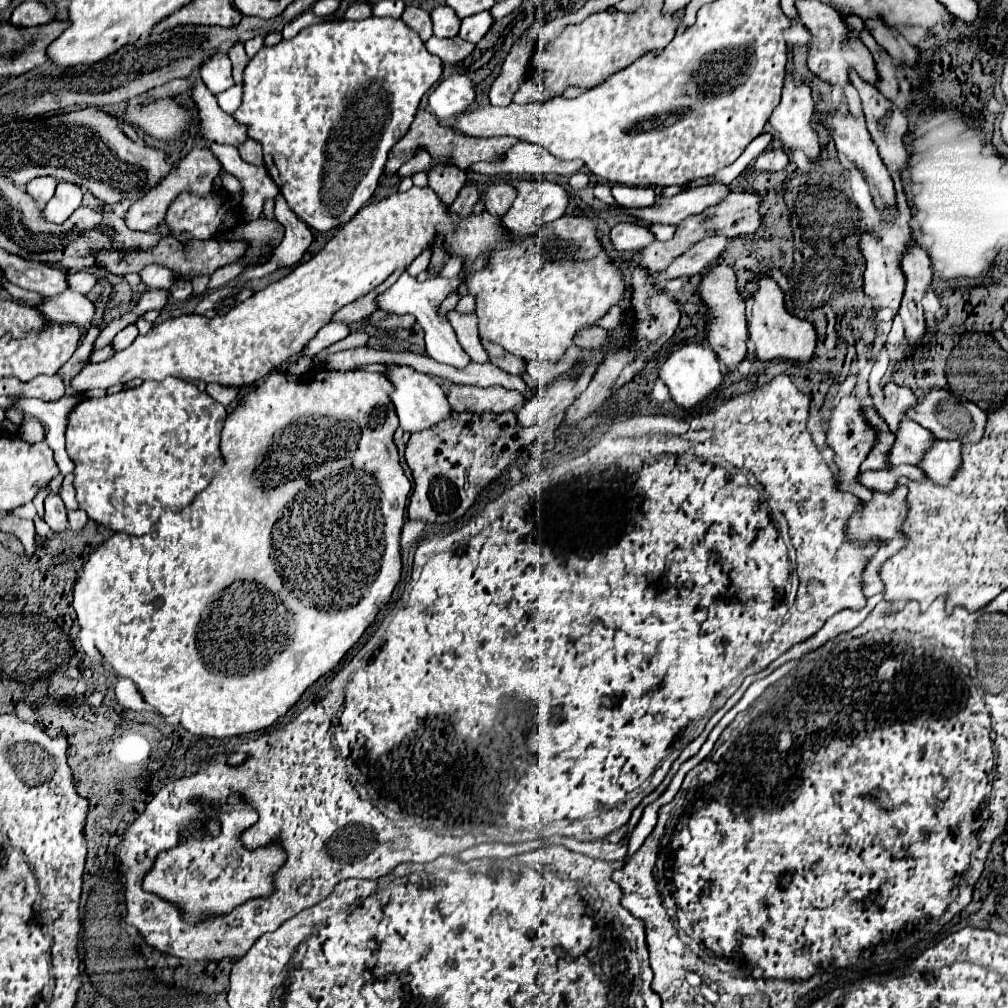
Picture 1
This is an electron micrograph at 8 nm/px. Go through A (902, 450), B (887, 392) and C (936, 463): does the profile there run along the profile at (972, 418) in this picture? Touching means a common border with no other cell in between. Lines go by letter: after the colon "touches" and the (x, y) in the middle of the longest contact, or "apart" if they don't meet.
A: touches (921, 426)
B: touches (910, 407)
C: touches (947, 439)

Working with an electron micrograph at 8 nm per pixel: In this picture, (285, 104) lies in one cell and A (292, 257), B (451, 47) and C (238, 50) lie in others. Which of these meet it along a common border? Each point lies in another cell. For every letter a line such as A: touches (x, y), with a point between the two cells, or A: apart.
A: touches (294, 212)
B: touches (433, 53)
C: touches (243, 70)

